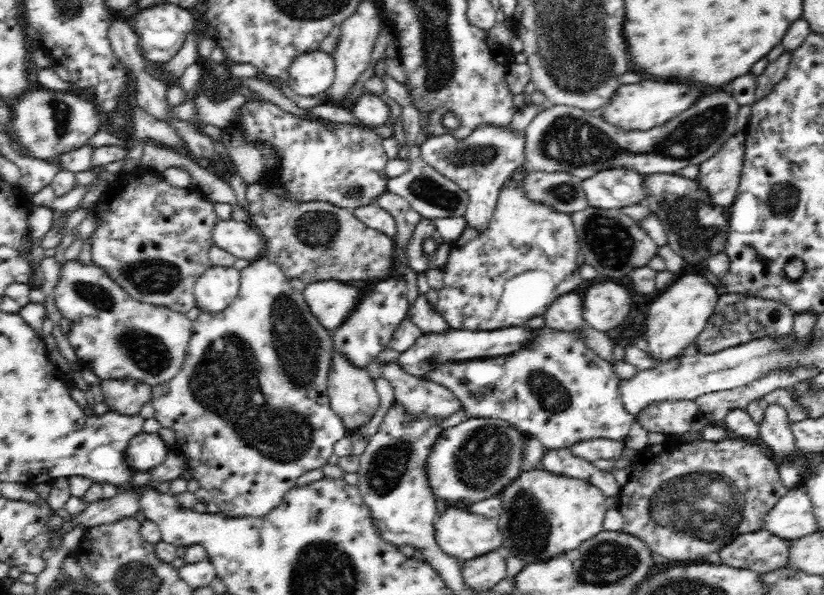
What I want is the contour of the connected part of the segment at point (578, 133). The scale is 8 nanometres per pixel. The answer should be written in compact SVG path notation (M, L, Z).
M724 88L715 94L703 95L689 110L660 126L620 132L618 127L587 111L552 104L525 128L527 170L564 172L581 180L614 166L623 166L646 175L679 173L690 164L702 164L712 158L738 132L736 115L740 109L732 92Z

